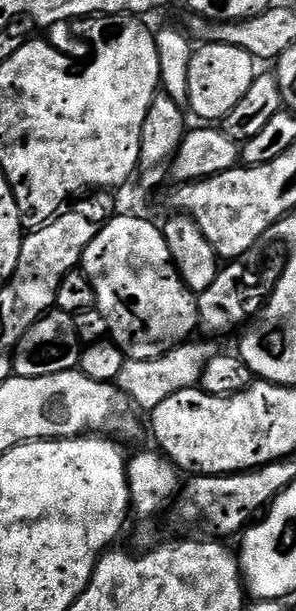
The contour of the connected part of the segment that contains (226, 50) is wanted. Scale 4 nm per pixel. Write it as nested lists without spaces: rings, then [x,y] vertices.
[[[205,42],[194,51],[191,58],[191,78],[189,79],[189,103],[188,111],[198,116],[201,122],[219,122],[235,106],[247,90],[251,90],[251,82],[258,75],[255,61],[247,50],[239,50],[239,46],[227,46],[226,44],[215,44]]]

